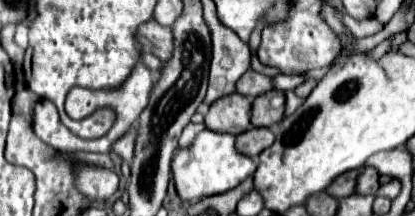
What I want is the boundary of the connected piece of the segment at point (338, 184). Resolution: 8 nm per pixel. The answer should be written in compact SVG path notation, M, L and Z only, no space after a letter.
M347 171L347 173L335 177L335 181L333 181L325 191L327 191L331 197L335 197L335 199L349 197L349 195L353 195L357 175L359 175L359 171Z

